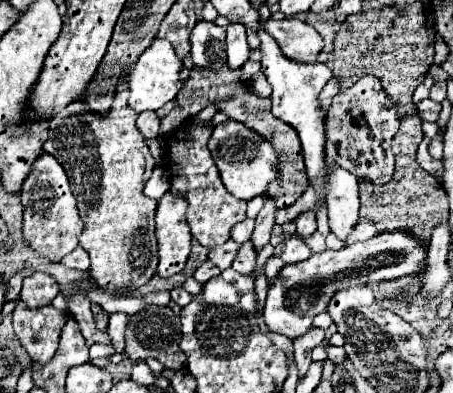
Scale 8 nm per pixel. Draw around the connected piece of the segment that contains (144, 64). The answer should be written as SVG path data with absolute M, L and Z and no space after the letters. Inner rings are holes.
M155 39L151 47L139 57L139 61L129 71L129 107L137 113L143 113L147 109L157 111L165 103L173 101L177 93L181 91L183 83L179 77L179 71L183 69L183 61L177 57L175 49L165 39Z

